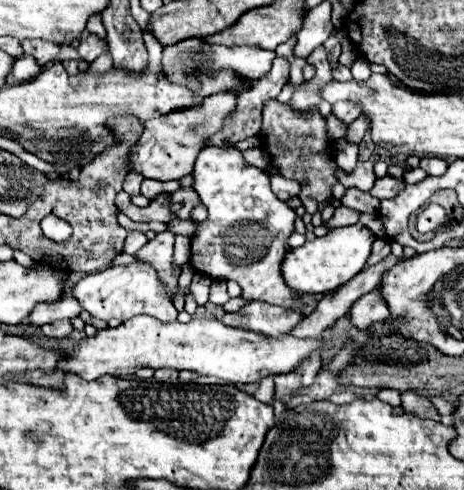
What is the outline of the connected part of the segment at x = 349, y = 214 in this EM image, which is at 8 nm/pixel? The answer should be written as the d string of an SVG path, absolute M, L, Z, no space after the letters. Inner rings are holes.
M339 205L336 207L333 217L327 222L323 222L323 225L328 229L352 225L358 222L359 215L359 211L347 208L344 205Z

